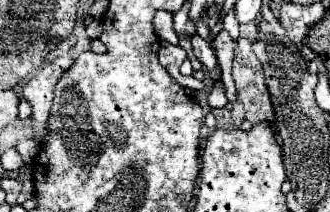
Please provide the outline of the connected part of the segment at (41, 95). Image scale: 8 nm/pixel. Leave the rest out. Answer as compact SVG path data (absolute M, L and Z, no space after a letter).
M62 54L56 56L54 60L50 60L48 64L44 64L30 80L28 84L22 88L24 98L30 100L32 104L32 120L34 124L34 134L32 138L38 140L44 132L44 124L48 120L50 108L52 108L52 100L54 100L54 86L60 80L60 76L74 64L74 58L70 54Z

